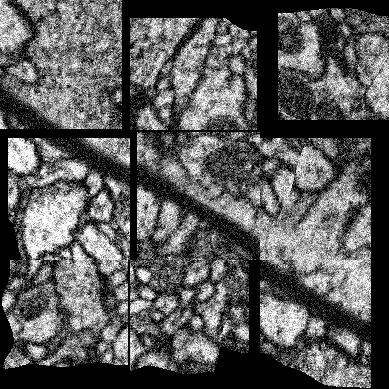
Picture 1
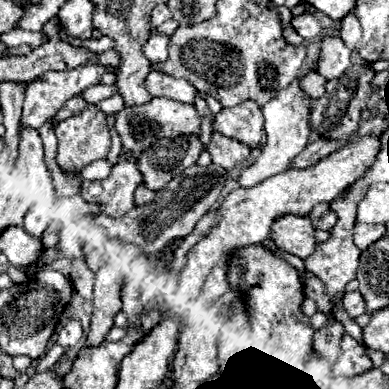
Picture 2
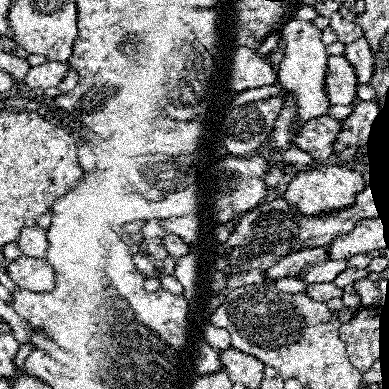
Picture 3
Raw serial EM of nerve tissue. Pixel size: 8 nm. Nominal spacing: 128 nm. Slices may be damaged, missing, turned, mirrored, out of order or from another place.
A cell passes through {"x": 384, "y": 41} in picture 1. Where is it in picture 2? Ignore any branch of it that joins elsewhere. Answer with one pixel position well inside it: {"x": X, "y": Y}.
{"x": 307, "y": 25}

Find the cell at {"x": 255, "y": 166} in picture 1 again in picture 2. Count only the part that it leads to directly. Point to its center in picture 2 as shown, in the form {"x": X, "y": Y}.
{"x": 140, "y": 125}

